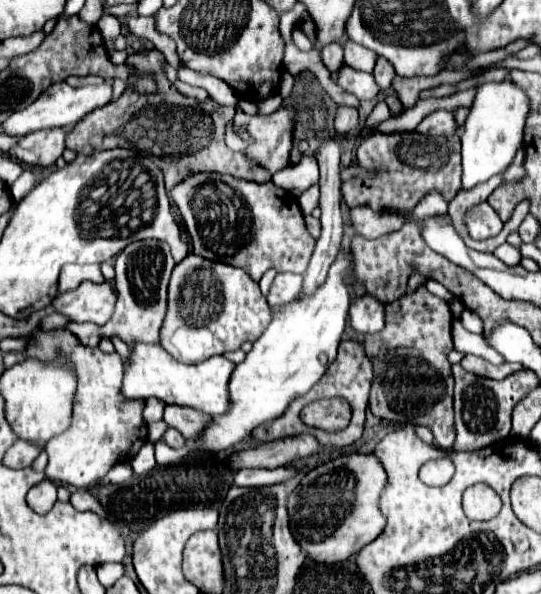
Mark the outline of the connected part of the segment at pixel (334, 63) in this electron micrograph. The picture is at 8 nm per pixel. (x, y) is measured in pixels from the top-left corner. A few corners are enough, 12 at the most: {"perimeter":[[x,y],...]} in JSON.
{"perimeter":[[330,44],[322,48],[322,62],[336,72],[342,60],[342,46]]}

